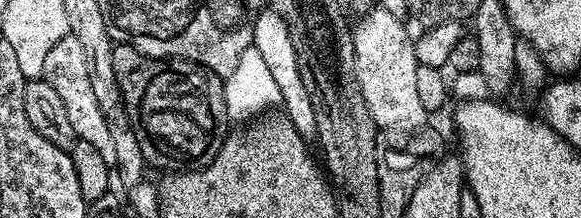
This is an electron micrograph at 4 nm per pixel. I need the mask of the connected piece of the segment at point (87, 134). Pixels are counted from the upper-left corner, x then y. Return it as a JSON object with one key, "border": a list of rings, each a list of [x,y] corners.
{"border":[[[70,33],[64,36],[48,52],[48,57],[44,60],[44,72],[42,78],[52,84],[53,90],[60,96],[60,101],[64,103],[64,109],[68,116],[68,121],[72,123],[74,136],[77,141],[92,144],[92,148],[100,151],[100,156],[104,156],[104,164],[114,168],[117,164],[115,145],[112,142],[112,135],[109,132],[108,120],[105,112],[100,108],[100,100],[96,100],[96,91],[92,88],[92,76],[88,72],[88,56],[84,56],[84,47],[76,36]]]}

